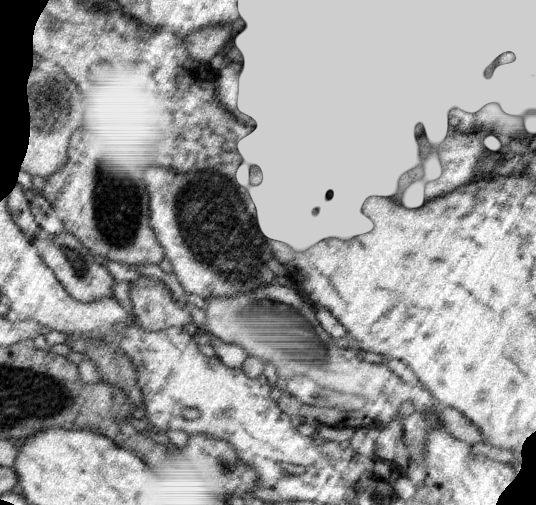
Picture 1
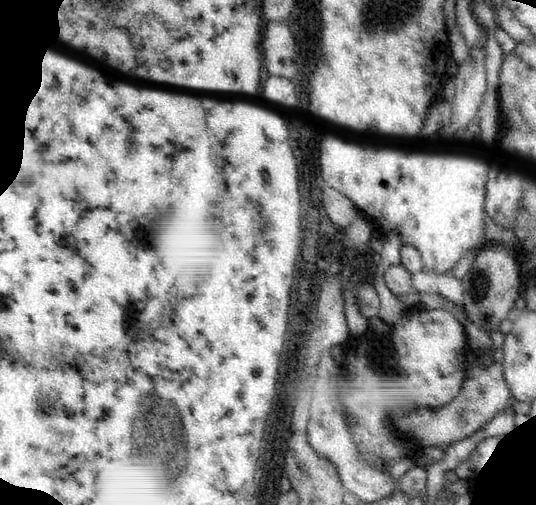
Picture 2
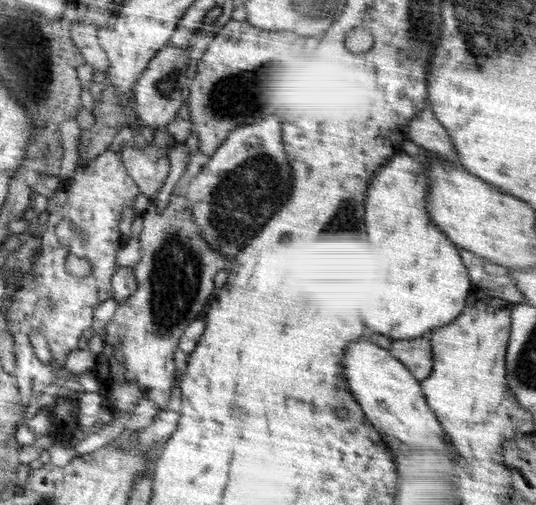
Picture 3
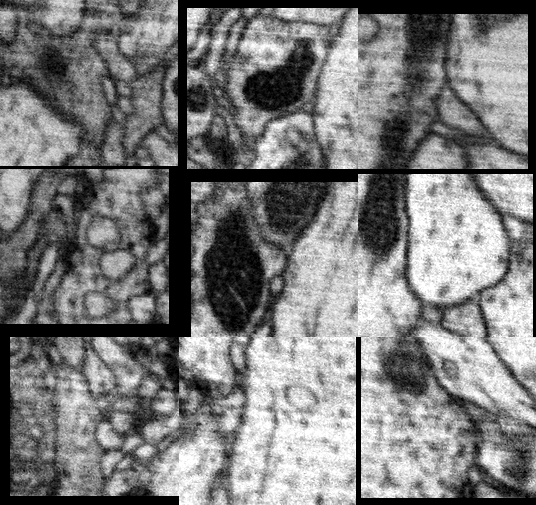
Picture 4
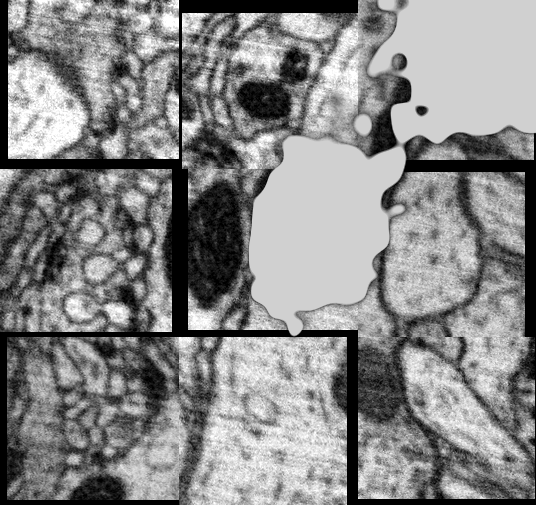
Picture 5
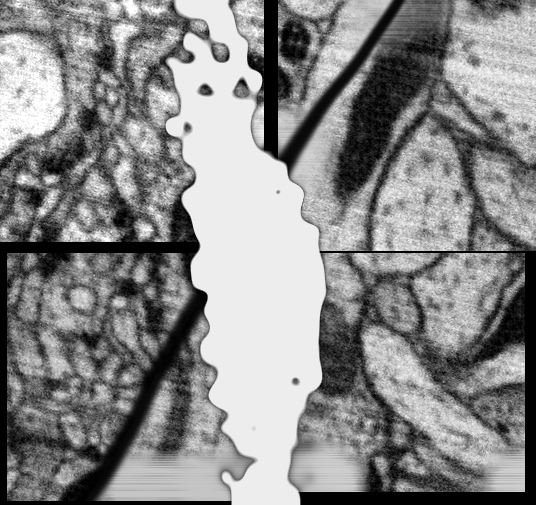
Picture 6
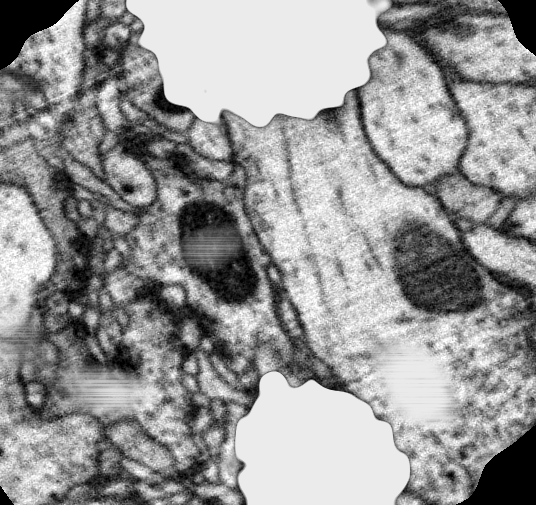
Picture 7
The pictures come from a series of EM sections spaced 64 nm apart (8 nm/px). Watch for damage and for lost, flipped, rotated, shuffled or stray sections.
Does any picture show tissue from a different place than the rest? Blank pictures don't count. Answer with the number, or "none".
2

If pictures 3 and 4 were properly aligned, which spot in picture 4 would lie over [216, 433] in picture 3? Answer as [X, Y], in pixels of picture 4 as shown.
[282, 422]

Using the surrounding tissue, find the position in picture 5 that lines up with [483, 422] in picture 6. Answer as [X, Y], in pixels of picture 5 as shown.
[525, 446]

